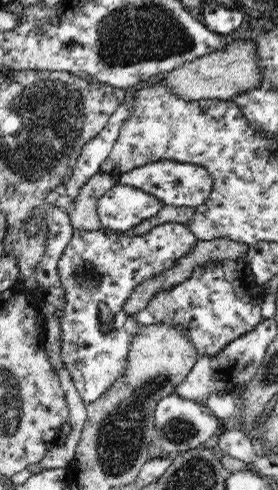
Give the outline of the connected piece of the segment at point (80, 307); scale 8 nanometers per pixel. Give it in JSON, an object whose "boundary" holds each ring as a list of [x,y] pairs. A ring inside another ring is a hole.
{"boundary":[[[173,222],[158,225],[149,233],[136,236],[103,230],[78,230],[71,236],[57,264],[57,274],[65,290],[65,307],[63,311],[54,312],[61,329],[60,360],[86,404],[99,399],[123,375],[131,341],[141,327],[135,322],[134,317],[125,314],[123,310],[123,305],[131,296],[131,292],[143,284],[143,281],[172,269],[177,259],[193,251],[195,243],[197,238],[189,226]]]}

